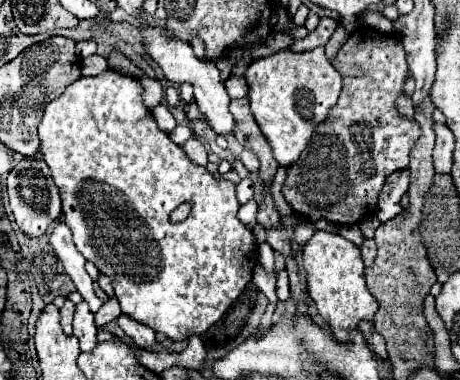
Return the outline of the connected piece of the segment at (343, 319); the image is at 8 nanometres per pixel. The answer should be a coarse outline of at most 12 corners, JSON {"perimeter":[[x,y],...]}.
{"perimeter":[[317,231],[303,247],[309,297],[333,331],[373,321],[357,245]]}

